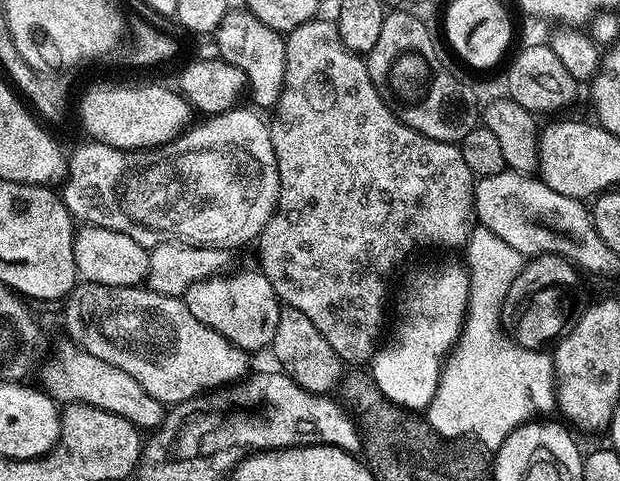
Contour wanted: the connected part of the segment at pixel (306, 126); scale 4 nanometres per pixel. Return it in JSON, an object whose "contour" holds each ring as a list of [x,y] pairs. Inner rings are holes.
{"contour":[[[317,19],[307,21],[287,34],[285,40],[285,81],[281,89],[281,97],[274,108],[276,118],[271,118],[272,146],[276,156],[278,167],[278,199],[276,210],[272,213],[268,225],[258,238],[260,245],[260,261],[262,272],[270,279],[277,297],[287,308],[302,311],[314,327],[334,347],[334,351],[340,356],[341,361],[367,362],[378,348],[380,337],[380,324],[384,321],[384,276],[407,255],[411,249],[419,245],[445,245],[452,249],[455,245],[467,246],[472,230],[477,224],[476,220],[476,197],[474,194],[474,178],[470,167],[462,160],[462,151],[459,144],[450,141],[435,141],[418,131],[414,131],[409,125],[404,125],[393,115],[391,107],[384,102],[382,95],[374,87],[374,83],[368,74],[365,58],[359,53],[351,53],[344,48],[340,41],[340,33],[336,30],[335,20]]]}

